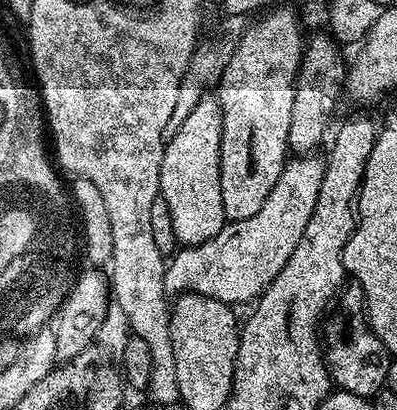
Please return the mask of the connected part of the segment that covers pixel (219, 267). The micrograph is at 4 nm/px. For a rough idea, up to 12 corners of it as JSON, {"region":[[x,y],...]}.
{"region":[[294,156],[255,217],[168,260],[165,290],[261,298],[314,213],[325,162]]}

